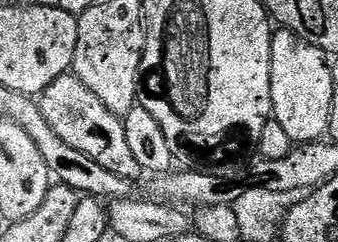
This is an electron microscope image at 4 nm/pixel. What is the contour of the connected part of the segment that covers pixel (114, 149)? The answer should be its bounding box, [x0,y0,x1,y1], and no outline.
[39,72,142,180]

